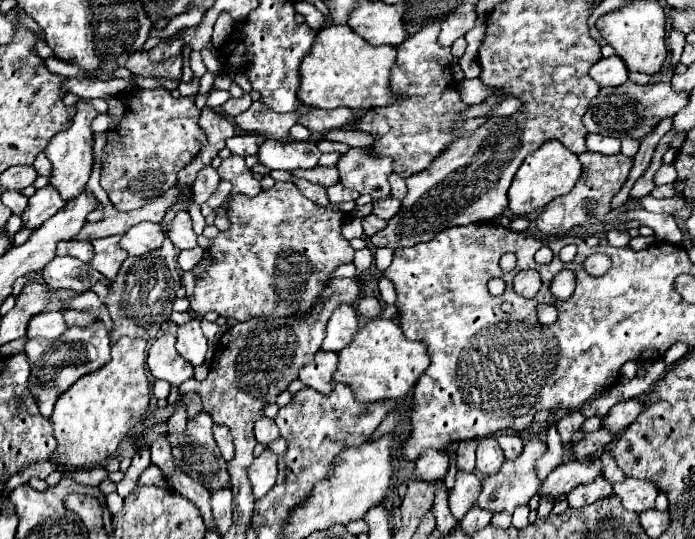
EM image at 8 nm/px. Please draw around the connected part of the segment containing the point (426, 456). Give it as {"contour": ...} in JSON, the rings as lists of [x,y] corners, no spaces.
{"contour":[[[431,448],[423,450],[419,460],[415,462],[415,468],[413,468],[417,478],[427,480],[427,482],[443,480],[447,470],[449,470],[449,452],[447,452],[447,448],[443,448],[443,450],[431,450]]]}

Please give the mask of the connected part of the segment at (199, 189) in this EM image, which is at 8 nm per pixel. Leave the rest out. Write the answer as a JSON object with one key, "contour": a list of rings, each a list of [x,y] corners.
{"contour":[[[213,166],[203,168],[203,170],[199,172],[195,184],[193,184],[193,200],[199,202],[199,204],[203,204],[203,202],[217,190],[219,180],[221,180],[221,178],[219,178],[219,174],[217,174],[217,170],[215,170]]]}

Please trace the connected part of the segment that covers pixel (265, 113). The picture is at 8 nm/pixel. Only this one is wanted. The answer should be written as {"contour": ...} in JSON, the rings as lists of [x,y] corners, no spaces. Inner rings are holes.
{"contour":[[[257,100],[247,112],[235,116],[235,124],[245,132],[255,132],[273,140],[287,140],[289,128],[297,124],[297,114],[277,114]]]}

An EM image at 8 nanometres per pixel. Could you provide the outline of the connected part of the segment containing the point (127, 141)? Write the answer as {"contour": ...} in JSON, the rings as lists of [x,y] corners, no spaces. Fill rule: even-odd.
{"contour":[[[139,88],[125,98],[103,96],[103,100],[109,104],[107,114],[111,116],[111,128],[107,130],[107,144],[103,150],[105,156],[101,166],[101,188],[107,192],[117,210],[143,208],[143,204],[149,204],[153,198],[163,196],[163,192],[175,186],[179,170],[191,164],[195,154],[207,144],[205,132],[199,128],[199,110],[193,98],[175,100],[167,88]]]}

